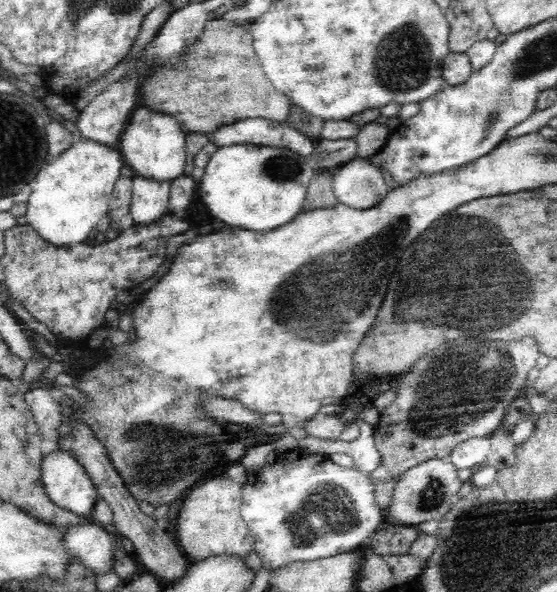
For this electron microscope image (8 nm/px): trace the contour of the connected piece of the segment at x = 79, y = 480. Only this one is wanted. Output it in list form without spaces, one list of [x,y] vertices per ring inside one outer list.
[[[55,449],[43,457],[40,468],[42,469],[41,482],[49,499],[55,505],[61,506],[61,509],[67,509],[91,520],[95,504],[100,497],[86,469],[74,455],[69,451]]]

